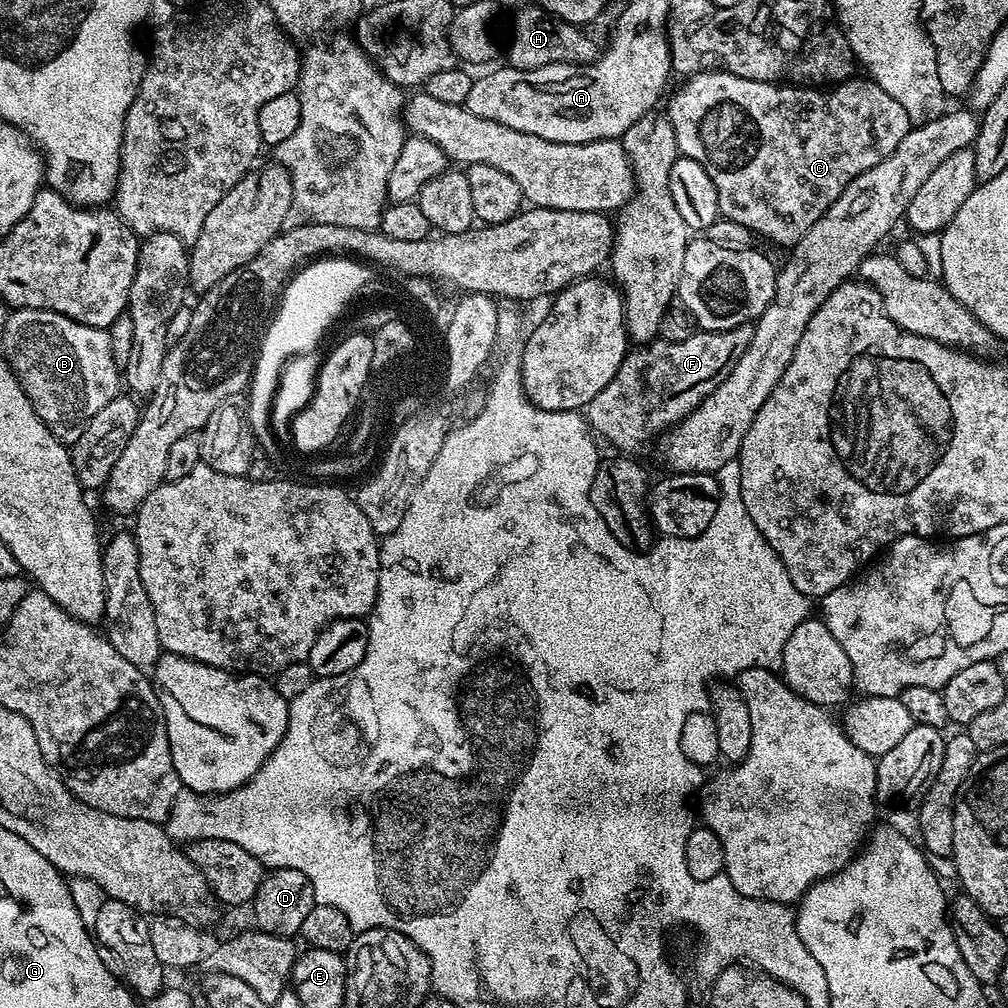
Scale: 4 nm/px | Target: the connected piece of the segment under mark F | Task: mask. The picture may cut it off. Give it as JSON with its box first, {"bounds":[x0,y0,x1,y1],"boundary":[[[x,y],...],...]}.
{"bounds":[587,323,752,444],"boundary":[[[751,323],[725,332],[696,330],[682,342],[652,342],[629,351],[618,374],[587,404],[589,429],[612,444],[640,444],[651,436],[659,437],[726,382],[730,370],[738,366],[738,358],[746,354],[752,330]]]}

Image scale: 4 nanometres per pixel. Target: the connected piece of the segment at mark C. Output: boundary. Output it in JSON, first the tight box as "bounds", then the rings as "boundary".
{"bounds":[666,70,910,245],"boundary":[[[719,70],[695,73],[683,81],[684,85],[673,94],[672,101],[669,102],[668,108],[666,107],[668,121],[674,126],[677,153],[686,158],[694,158],[694,162],[701,164],[706,174],[710,174],[714,190],[718,190],[718,206],[723,219],[738,222],[759,237],[766,236],[776,244],[795,245],[797,240],[807,234],[810,226],[814,226],[814,222],[822,218],[824,211],[839,198],[842,190],[846,190],[846,186],[854,182],[854,178],[894,154],[898,142],[902,142],[902,138],[906,138],[908,133],[910,121],[906,110],[902,110],[902,106],[898,106],[898,102],[894,102],[894,98],[890,98],[890,94],[886,94],[886,90],[882,90],[882,86],[878,86],[870,78],[856,79],[849,78],[828,91],[816,86],[781,86],[776,82],[751,80]]]}

